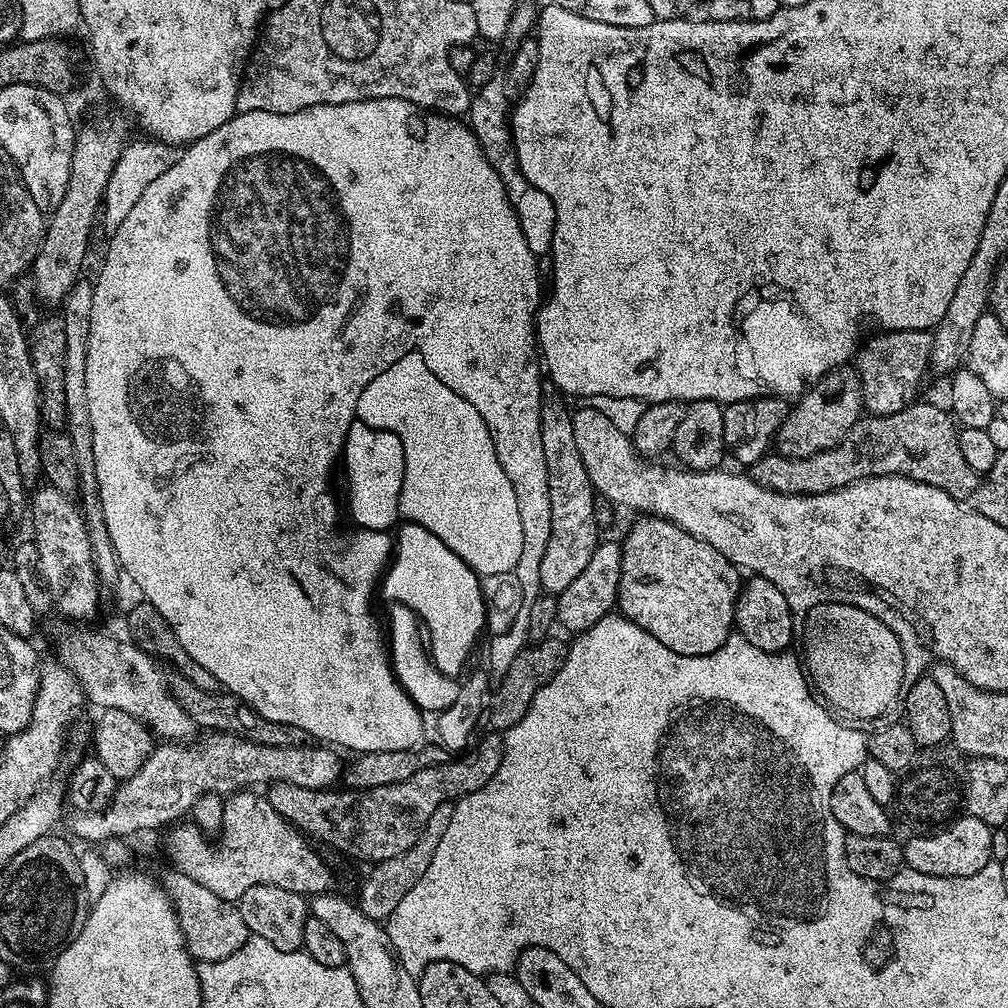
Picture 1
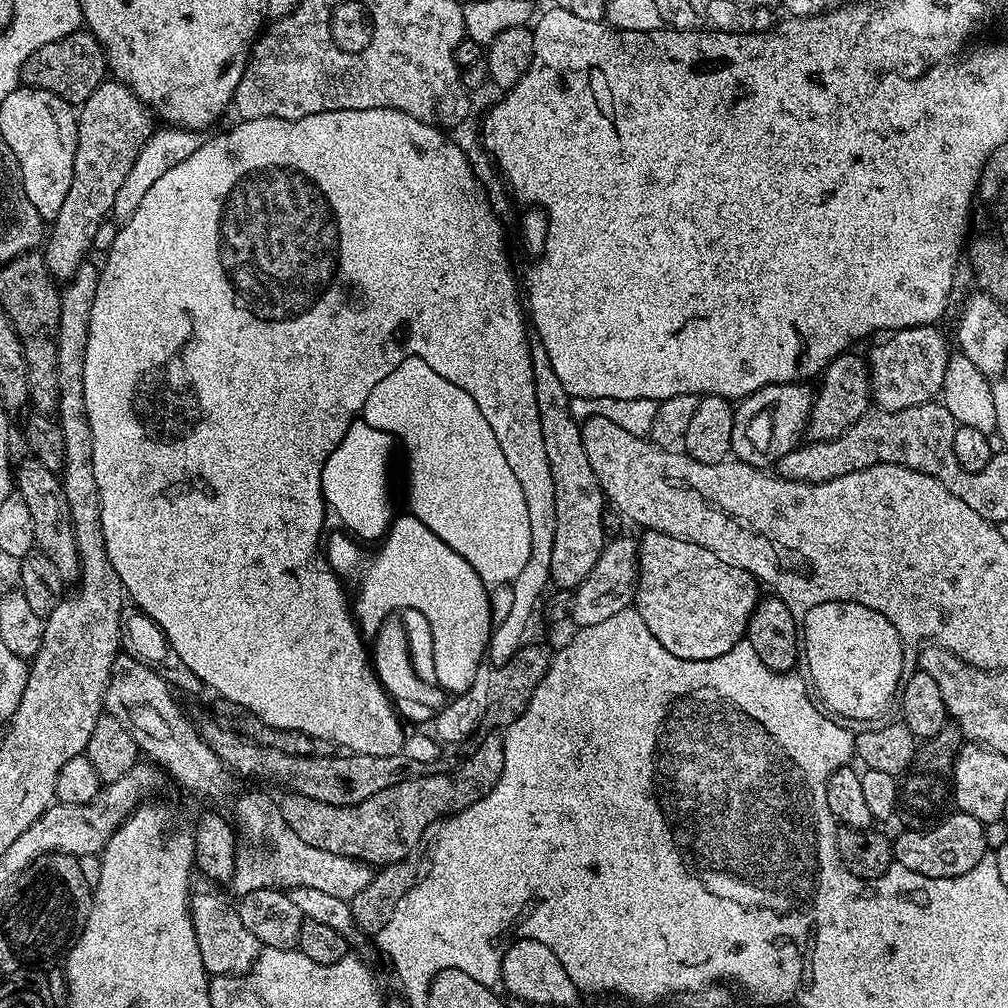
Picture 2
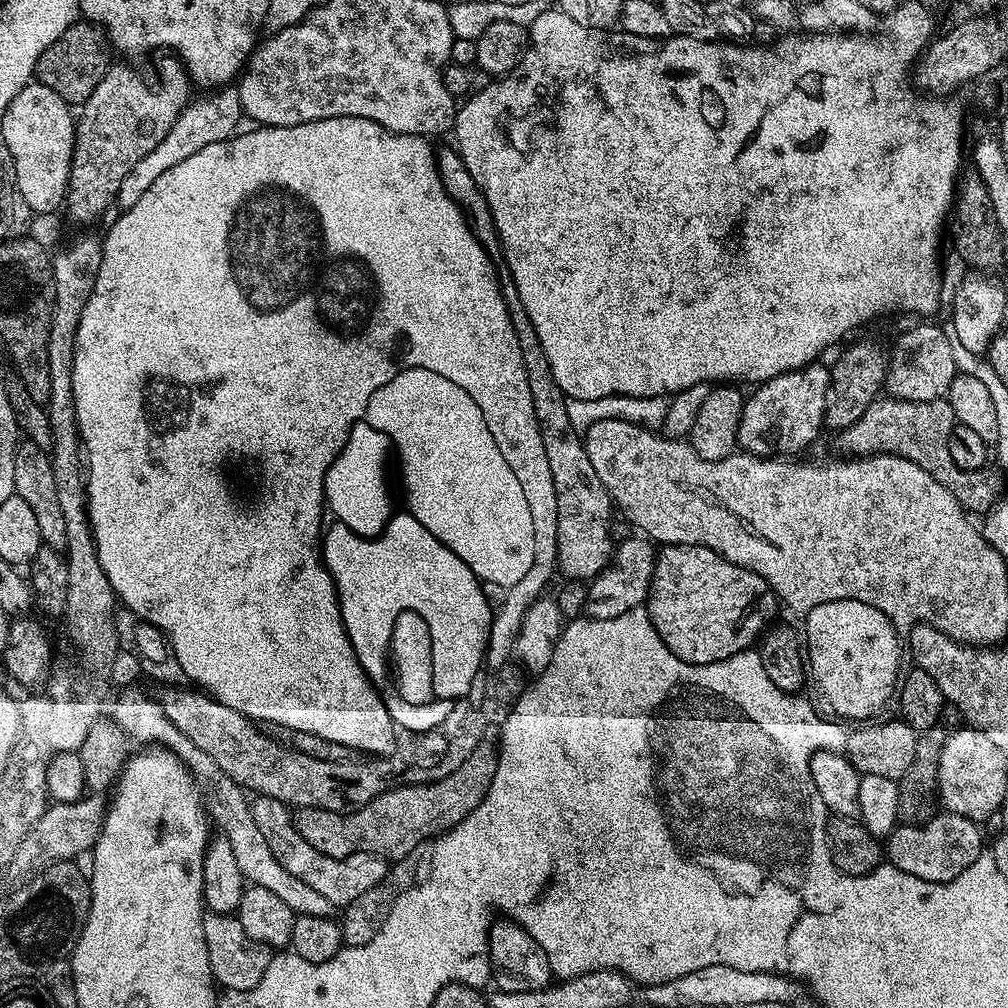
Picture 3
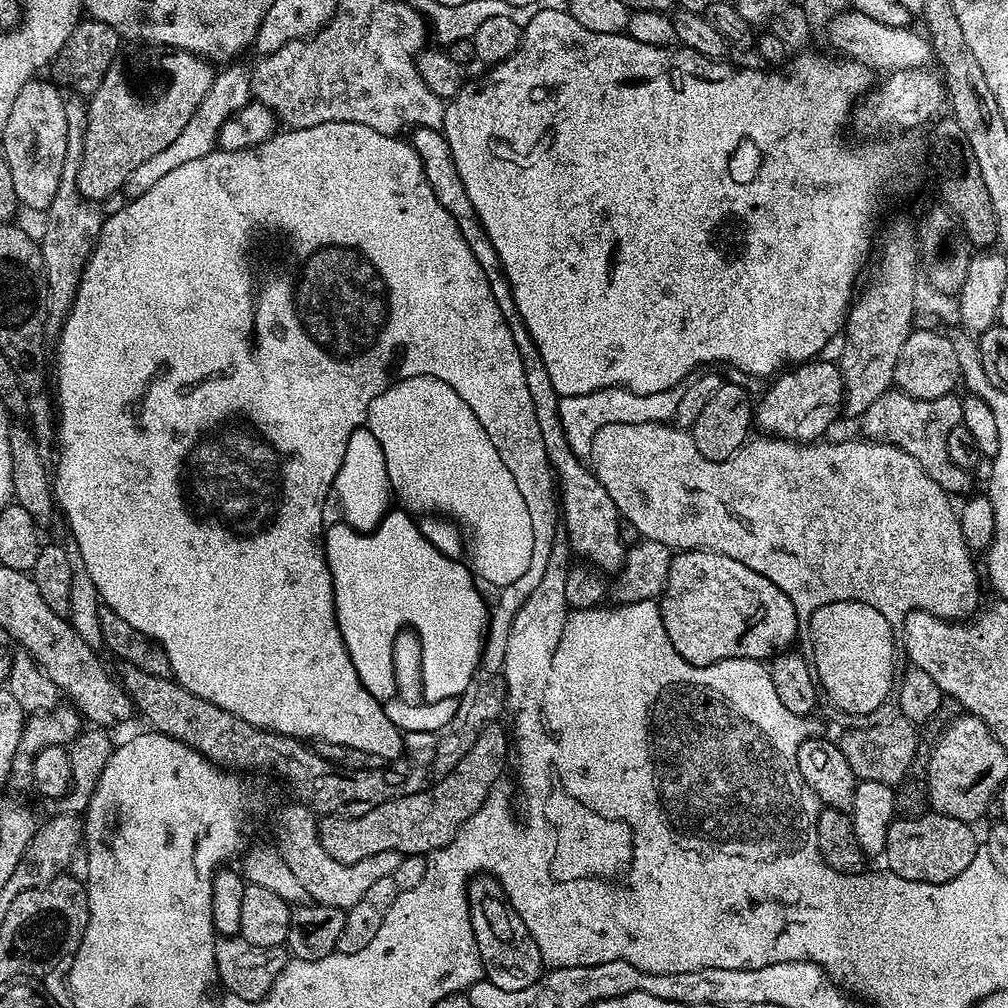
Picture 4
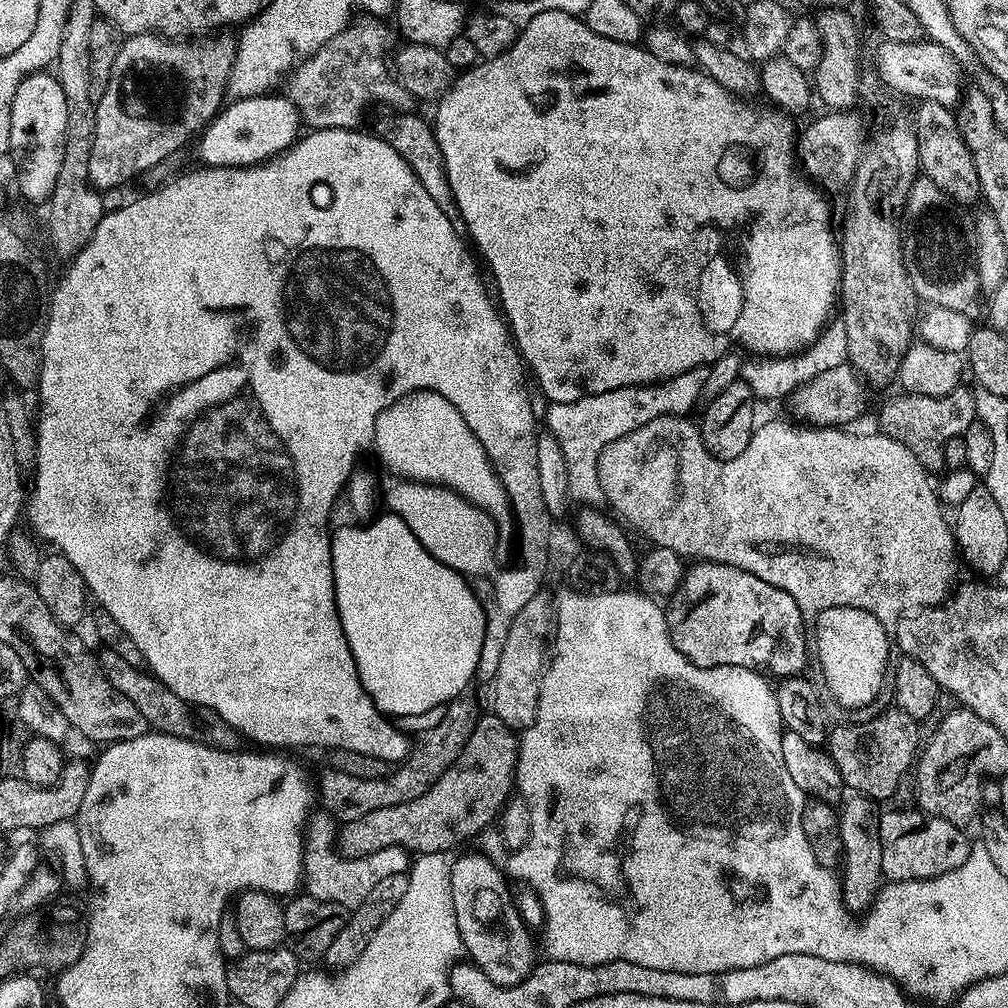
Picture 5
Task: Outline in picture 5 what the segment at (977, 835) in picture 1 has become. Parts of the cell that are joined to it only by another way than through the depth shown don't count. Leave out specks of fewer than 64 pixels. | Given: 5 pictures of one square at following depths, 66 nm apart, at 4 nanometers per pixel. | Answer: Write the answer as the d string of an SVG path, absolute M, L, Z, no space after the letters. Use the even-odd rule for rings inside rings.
M923 811L884 812L880 817L882 870L889 881L933 880L950 870L958 870L970 854L972 844L963 827Z

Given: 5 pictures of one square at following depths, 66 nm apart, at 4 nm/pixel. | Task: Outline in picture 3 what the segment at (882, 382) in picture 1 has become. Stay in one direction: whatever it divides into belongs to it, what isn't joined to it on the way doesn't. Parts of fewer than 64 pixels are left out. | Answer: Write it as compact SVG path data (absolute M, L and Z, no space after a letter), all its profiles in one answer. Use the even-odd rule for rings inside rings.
M920 322L917 328L908 328L896 340L887 357L886 392L889 397L910 402L943 400L957 375L954 366L953 337L932 322Z

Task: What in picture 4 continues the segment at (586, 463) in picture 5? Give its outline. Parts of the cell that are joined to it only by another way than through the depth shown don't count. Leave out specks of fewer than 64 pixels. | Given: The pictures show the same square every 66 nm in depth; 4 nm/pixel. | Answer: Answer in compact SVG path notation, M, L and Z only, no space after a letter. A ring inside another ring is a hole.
M677 386L670 390L658 390L658 394L634 394L625 388L603 388L594 394L560 397L560 417L566 430L566 438L577 454L592 451L592 439L603 424L655 424L669 419L678 410L684 388Z

